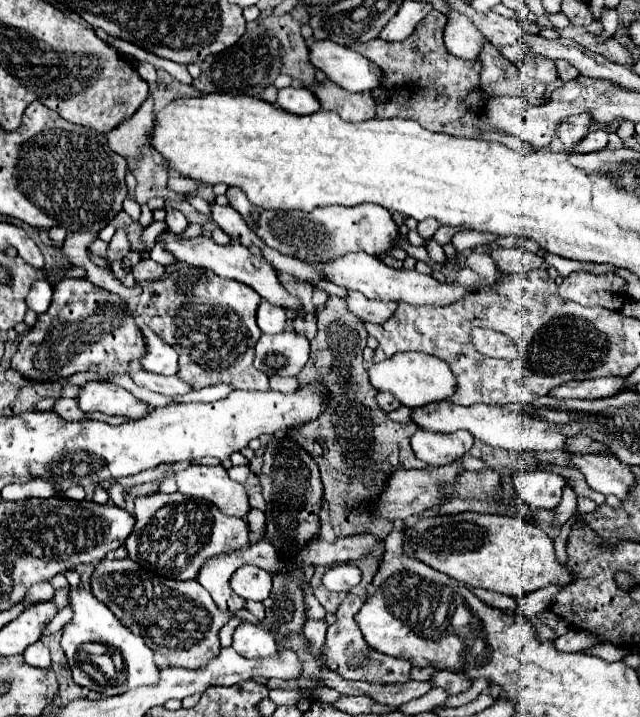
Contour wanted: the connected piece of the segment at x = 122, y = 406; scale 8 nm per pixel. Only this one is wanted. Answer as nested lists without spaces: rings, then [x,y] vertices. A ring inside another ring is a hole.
[[[88,381],[84,387],[80,387],[76,401],[84,413],[100,411],[106,415],[124,415],[138,419],[150,411],[148,403],[136,399],[130,391],[106,381]]]

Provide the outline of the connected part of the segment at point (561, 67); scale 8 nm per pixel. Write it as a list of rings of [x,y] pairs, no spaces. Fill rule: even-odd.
[[[556,61],[556,69],[558,69],[558,77],[560,77],[564,83],[568,83],[570,79],[576,79],[576,77],[580,75],[578,69],[570,67],[568,61]]]

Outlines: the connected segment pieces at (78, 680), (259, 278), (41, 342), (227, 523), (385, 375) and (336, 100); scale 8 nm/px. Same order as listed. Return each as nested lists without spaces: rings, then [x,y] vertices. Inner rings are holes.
[[[70,589],[68,593],[68,605],[72,607],[74,615],[72,619],[62,627],[62,639],[60,639],[60,645],[64,649],[64,655],[66,655],[66,661],[70,665],[70,671],[72,671],[72,679],[76,685],[80,687],[86,687],[86,689],[92,689],[92,691],[100,691],[102,695],[120,695],[120,693],[126,693],[128,689],[134,689],[134,687],[140,687],[140,685],[148,685],[148,683],[154,683],[158,681],[158,667],[154,663],[154,651],[150,647],[144,645],[142,637],[134,635],[128,627],[124,627],[116,617],[114,613],[104,605],[100,603],[92,591],[88,589]],[[86,641],[100,641],[104,645],[110,645],[110,647],[116,647],[116,651],[122,655],[124,659],[124,669],[118,671],[118,675],[114,677],[106,677],[100,667],[96,665],[80,665],[80,645],[86,643]]]
[[[166,229],[160,237],[164,239],[168,251],[170,251],[178,261],[182,261],[182,263],[186,263],[186,265],[192,265],[192,267],[210,269],[210,271],[214,271],[216,275],[224,277],[224,279],[240,281],[240,283],[252,287],[254,291],[258,291],[268,303],[278,305],[278,307],[282,307],[282,309],[290,309],[296,317],[302,317],[302,315],[304,315],[302,303],[282,287],[276,269],[274,269],[272,265],[268,265],[262,255],[258,255],[258,253],[252,255],[248,247],[244,247],[244,245],[240,245],[240,243],[236,243],[236,245],[234,245],[234,243],[218,245],[218,243],[214,243],[212,239],[206,239],[206,237],[202,237],[202,235],[200,235],[200,237],[194,237],[194,239],[180,239],[176,233],[170,233],[168,229]]]
[[[64,277],[54,287],[54,297],[36,325],[22,337],[12,369],[24,373],[30,381],[56,381],[78,371],[98,373],[102,379],[128,373],[132,361],[140,361],[146,353],[146,339],[134,323],[128,301],[108,293],[88,279]]]
[[[156,493],[150,497],[136,497],[134,517],[134,531],[124,543],[128,557],[136,561],[140,567],[146,567],[152,573],[166,579],[196,579],[198,571],[210,557],[238,551],[250,545],[246,521],[226,517],[208,501],[184,497],[182,493]]]
[[[396,353],[394,357],[380,361],[368,369],[372,387],[378,391],[390,391],[406,407],[422,407],[432,401],[442,401],[454,395],[456,375],[450,367],[434,355],[428,353]]]
[[[326,81],[316,87],[316,97],[324,111],[336,111],[346,121],[366,121],[376,117],[376,103],[370,91],[350,93],[332,81]]]

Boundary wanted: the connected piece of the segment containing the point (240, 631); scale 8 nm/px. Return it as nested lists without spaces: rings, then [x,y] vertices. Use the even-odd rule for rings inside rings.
[[[240,623],[234,631],[232,647],[246,659],[252,657],[270,657],[278,651],[274,635],[264,627],[256,627],[250,623]]]

